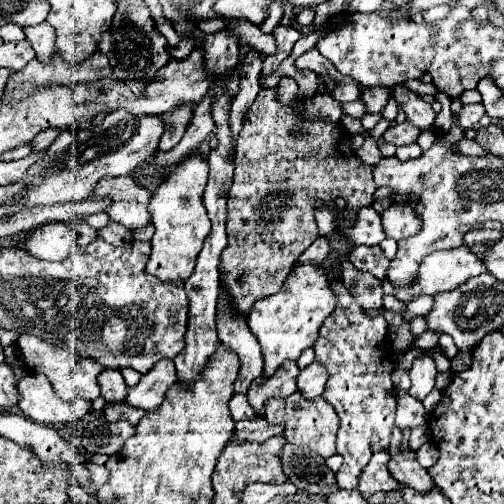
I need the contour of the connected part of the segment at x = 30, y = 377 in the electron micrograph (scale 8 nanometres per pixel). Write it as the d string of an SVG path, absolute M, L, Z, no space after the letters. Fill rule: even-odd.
M27 374L17 384L17 390L21 396L17 404L21 408L21 414L39 424L75 422L83 418L91 408L91 402L83 398L61 400L43 374Z

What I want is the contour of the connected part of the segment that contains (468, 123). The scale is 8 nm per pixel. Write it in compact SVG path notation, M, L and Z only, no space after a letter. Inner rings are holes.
M479 102L479 104L463 106L463 110L457 114L457 118L459 118L459 126L461 126L463 130L473 128L483 116L485 116L485 112L483 112L483 104L481 104L481 102Z

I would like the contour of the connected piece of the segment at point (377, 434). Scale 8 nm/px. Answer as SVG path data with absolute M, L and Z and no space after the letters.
M333 280L331 290L337 296L337 306L333 316L327 316L323 322L313 350L315 360L321 362L329 374L323 398L335 408L341 422L337 434L337 454L343 456L343 466L337 472L337 484L353 490L357 488L361 470L371 458L371 448L377 446L387 450L391 442L395 426L395 386L391 382L391 372L395 370L395 362L387 338L387 320L383 316L367 316L347 288L343 288L343 282Z

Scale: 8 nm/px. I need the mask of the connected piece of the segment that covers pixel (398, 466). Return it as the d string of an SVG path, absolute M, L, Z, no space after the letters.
M405 450L405 452L399 452L397 456L393 456L389 462L389 468L397 482L401 482L403 486L409 486L417 492L427 492L429 488L435 486L429 472L417 464L413 450Z

